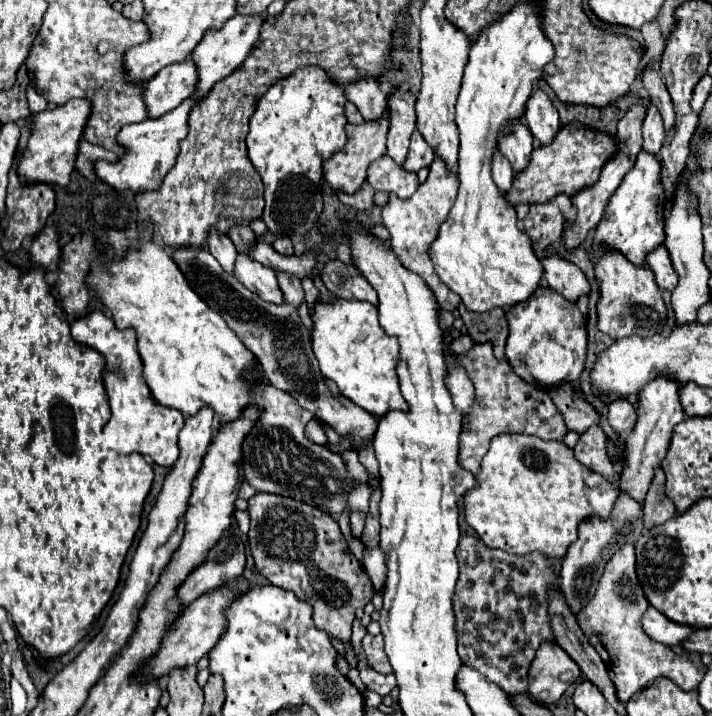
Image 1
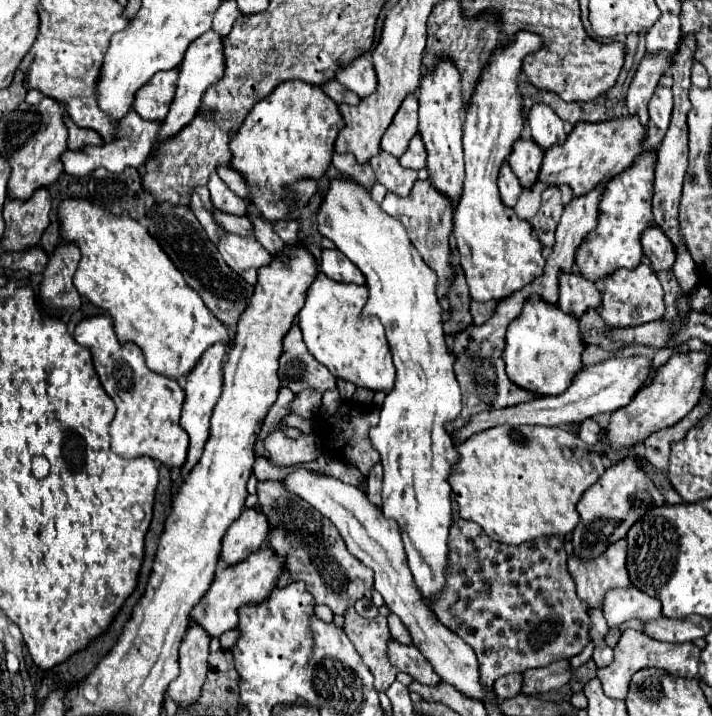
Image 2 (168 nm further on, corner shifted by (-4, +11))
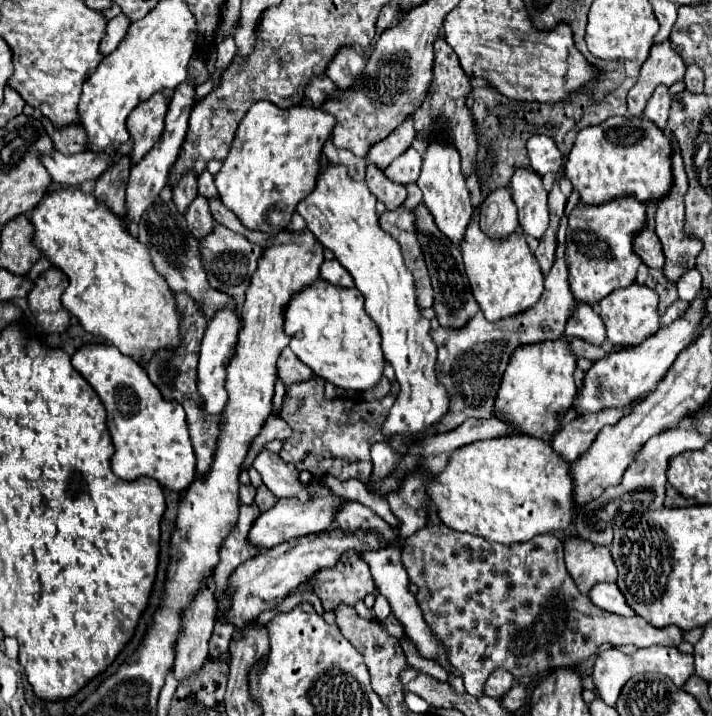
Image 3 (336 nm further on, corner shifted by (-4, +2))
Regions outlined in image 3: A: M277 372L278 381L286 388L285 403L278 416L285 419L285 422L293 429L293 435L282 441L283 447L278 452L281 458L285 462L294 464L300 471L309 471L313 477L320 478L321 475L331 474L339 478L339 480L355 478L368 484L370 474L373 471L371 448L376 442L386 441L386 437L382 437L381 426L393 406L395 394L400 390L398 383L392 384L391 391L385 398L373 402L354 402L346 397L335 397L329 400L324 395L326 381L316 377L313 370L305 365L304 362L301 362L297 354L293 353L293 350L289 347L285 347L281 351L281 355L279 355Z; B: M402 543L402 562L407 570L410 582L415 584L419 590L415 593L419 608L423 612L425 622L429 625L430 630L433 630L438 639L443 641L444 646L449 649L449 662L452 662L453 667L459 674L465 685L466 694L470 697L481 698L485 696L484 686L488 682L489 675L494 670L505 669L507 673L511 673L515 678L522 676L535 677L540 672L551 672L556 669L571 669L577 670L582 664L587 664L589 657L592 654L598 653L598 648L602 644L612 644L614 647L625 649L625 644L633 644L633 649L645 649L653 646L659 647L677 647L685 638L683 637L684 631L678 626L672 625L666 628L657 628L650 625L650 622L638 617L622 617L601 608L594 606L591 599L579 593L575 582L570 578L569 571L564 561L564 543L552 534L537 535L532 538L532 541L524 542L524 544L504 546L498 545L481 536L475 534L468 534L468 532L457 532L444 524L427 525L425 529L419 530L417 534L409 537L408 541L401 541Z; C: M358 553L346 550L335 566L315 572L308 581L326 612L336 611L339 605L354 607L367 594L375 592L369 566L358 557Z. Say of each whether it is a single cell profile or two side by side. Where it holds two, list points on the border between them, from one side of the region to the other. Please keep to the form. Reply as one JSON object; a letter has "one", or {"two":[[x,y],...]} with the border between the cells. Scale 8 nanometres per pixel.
{"A":{"two":[[315,377],[297,382],[286,388]]},"B":"one","C":"one"}

